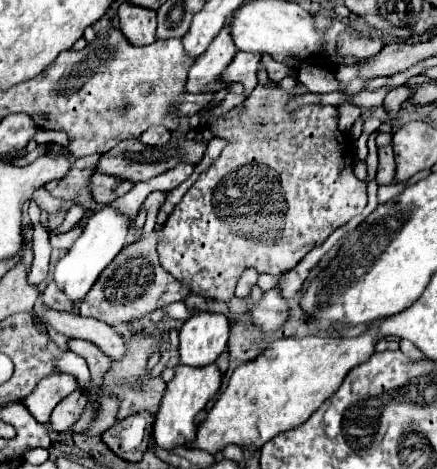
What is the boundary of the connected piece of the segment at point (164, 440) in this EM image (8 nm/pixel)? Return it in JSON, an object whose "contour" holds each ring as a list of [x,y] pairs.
{"contour":[[[179,364],[175,378],[167,384],[167,390],[165,390],[163,400],[161,400],[159,412],[155,416],[155,428],[153,428],[155,444],[161,450],[173,452],[175,448],[187,446],[189,442],[193,442],[195,432],[197,432],[195,416],[219,392],[219,386],[221,386],[221,372],[215,364],[209,364],[209,366],[203,366],[203,368],[189,368],[189,366]]]}

